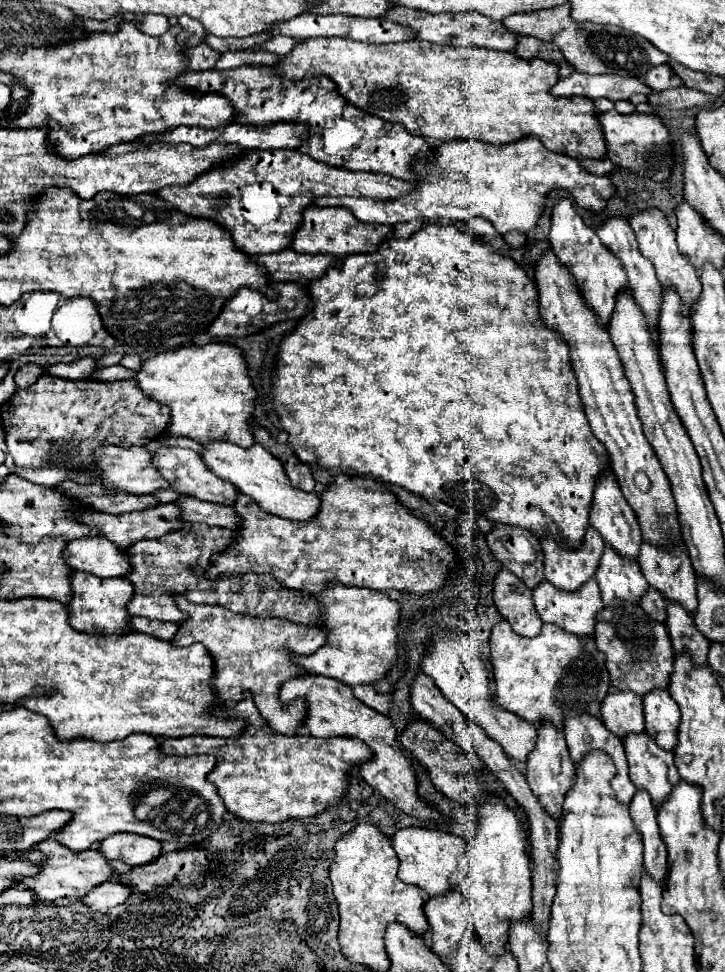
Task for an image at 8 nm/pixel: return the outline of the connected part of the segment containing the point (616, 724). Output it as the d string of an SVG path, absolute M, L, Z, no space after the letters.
M612 688L602 702L600 708L604 724L624 738L628 732L644 730L644 714L642 714L642 696L632 690Z

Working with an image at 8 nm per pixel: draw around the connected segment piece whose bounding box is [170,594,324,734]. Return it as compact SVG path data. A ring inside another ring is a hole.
M182 594L174 596L174 602L180 606L180 610L188 616L188 620L178 624L178 632L170 640L172 646L190 646L194 642L200 642L214 658L214 676L212 676L212 692L216 698L224 704L228 698L230 702L242 700L242 692L248 690L250 694L258 694L253 697L254 703L268 722L268 726L274 732L280 734L296 734L296 720L300 720L300 708L292 704L292 708L280 708L280 700L276 696L280 684L288 680L288 676L296 676L298 668L296 664L290 662L288 652L302 652L302 654L312 654L314 648L320 648L324 644L324 636L320 636L320 630L314 626L302 626L302 624L292 624L282 618L252 618L246 614L234 614L226 608L220 606L208 606L208 604L192 604L188 602Z

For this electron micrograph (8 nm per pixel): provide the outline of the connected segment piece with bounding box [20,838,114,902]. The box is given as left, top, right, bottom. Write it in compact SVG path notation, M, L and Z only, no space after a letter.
M48 838L38 844L38 850L44 854L44 860L40 864L40 872L36 876L20 878L20 884L30 888L36 894L36 900L56 900L56 898L80 898L84 896L92 886L102 884L106 880L112 880L114 870L108 866L106 858L98 850L84 850L84 852L72 852L70 848L58 844L54 838Z

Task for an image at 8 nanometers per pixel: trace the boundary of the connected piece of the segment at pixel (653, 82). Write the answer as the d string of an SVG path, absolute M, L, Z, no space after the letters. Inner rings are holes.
M668 64L650 68L646 72L646 76L644 76L644 82L652 90L668 90L668 88L674 88L674 86L680 86L682 84L682 80L672 72L672 68Z

